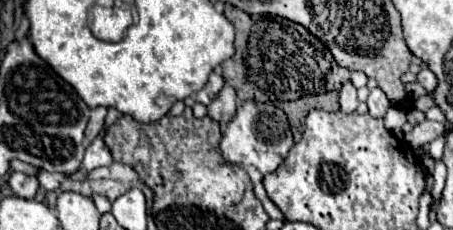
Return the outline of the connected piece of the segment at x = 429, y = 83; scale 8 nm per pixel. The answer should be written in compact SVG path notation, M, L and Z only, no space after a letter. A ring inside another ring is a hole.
M421 65L421 71L417 73L417 81L427 89L427 93L431 93L431 91L437 87L437 79L435 79L435 75L429 71L427 65Z

